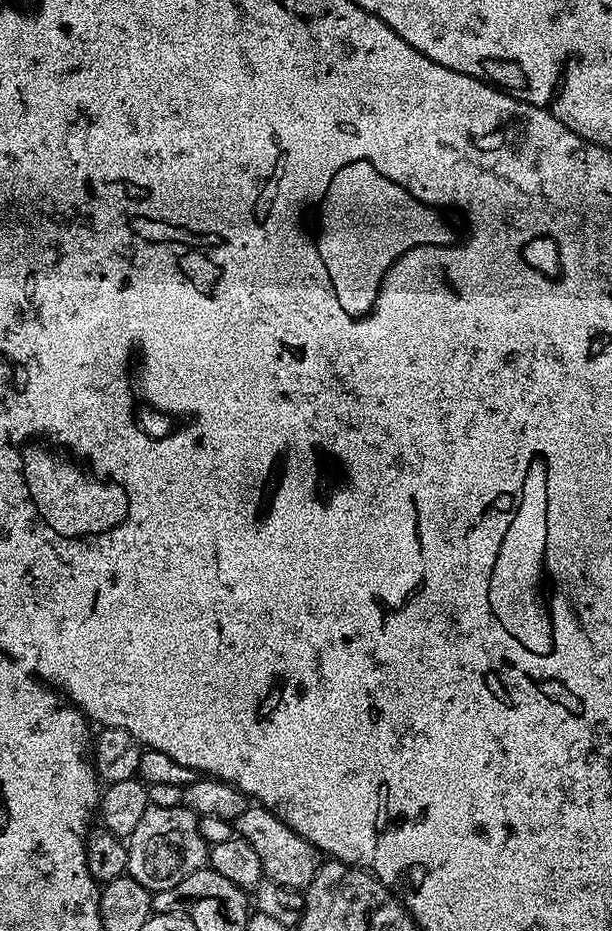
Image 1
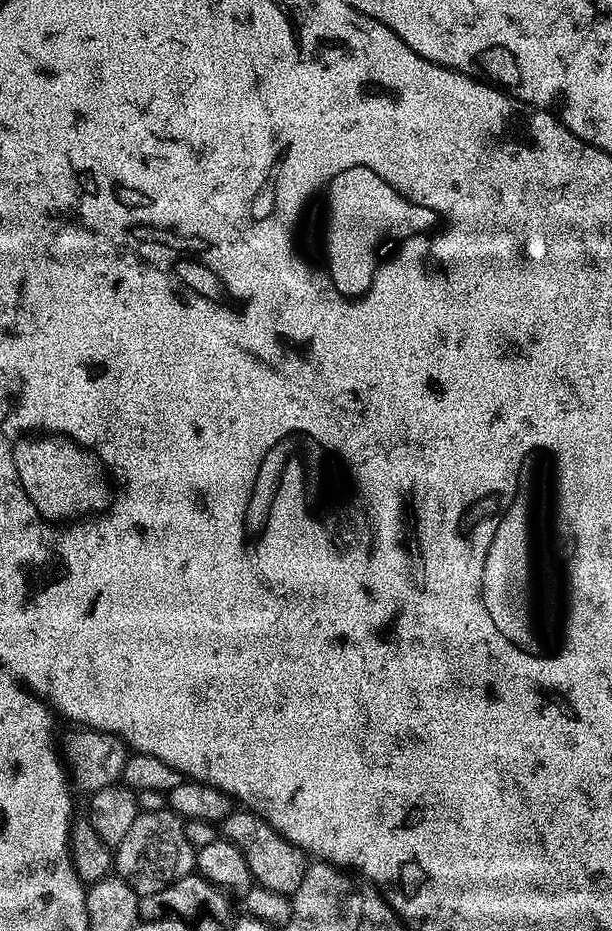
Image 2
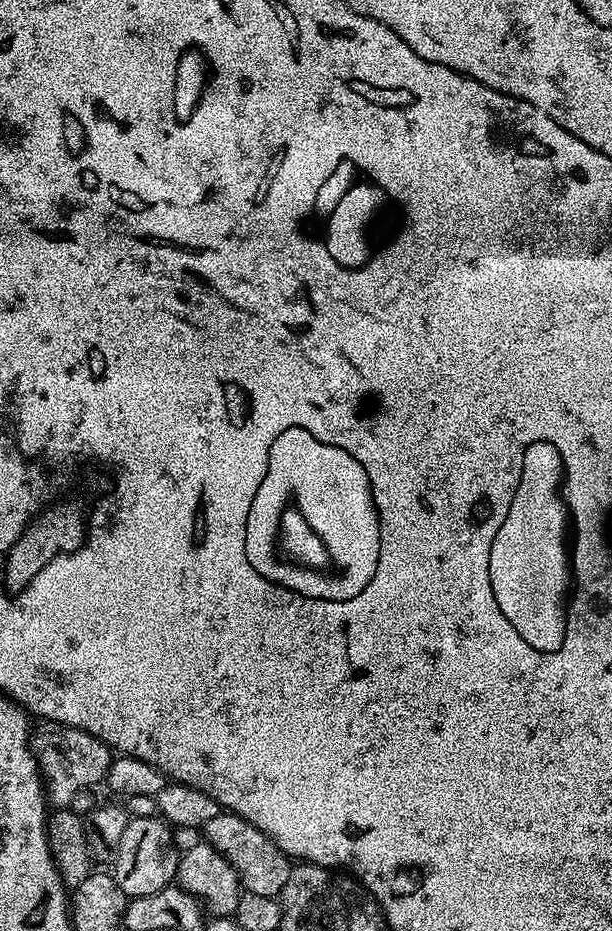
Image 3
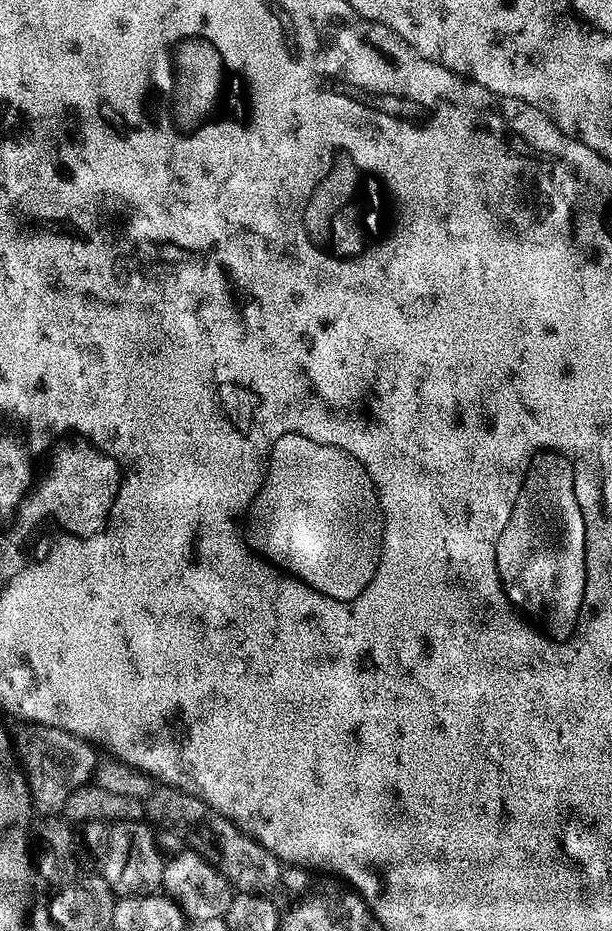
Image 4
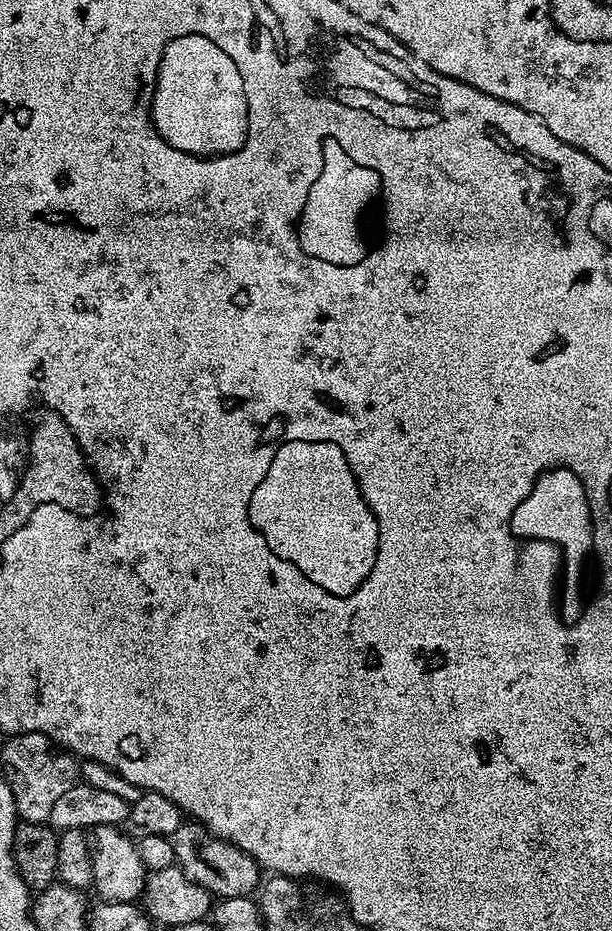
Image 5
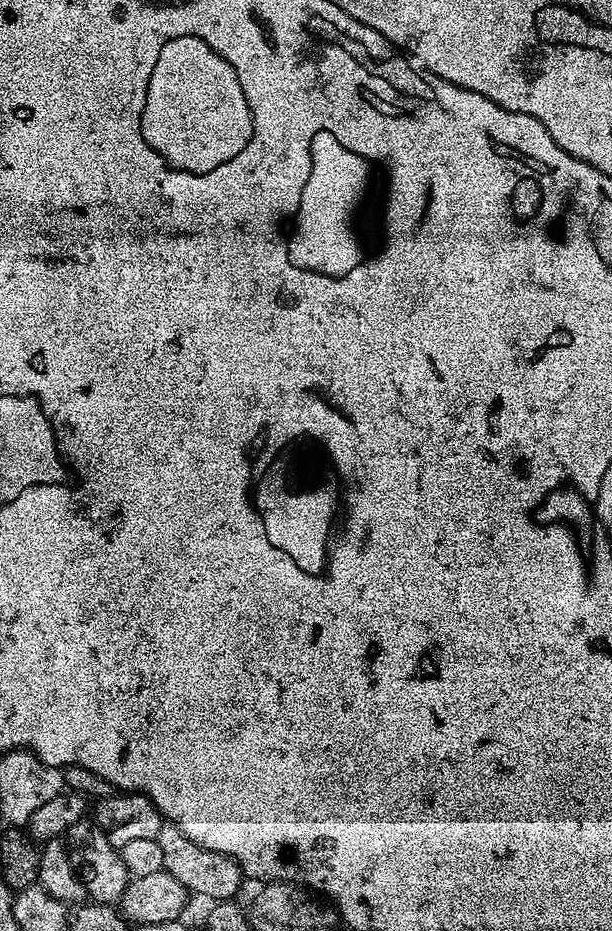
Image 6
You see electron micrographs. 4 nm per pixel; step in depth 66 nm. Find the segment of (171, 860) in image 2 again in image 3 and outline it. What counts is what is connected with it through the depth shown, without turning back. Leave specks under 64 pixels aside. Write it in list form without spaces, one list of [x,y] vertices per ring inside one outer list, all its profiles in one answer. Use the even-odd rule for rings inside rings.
[[[159,815],[131,817],[119,833],[120,845],[116,848],[114,875],[125,896],[158,894],[158,890],[169,887],[177,879],[181,853],[173,840],[173,829]]]

